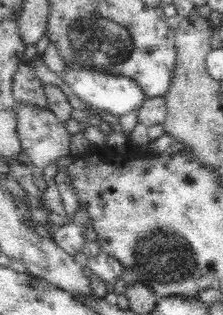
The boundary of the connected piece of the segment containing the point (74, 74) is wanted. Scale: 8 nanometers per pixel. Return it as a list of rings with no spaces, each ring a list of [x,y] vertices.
[[[65,64],[64,73],[60,78],[72,88],[74,94],[84,104],[87,104],[89,108],[98,108],[114,116],[123,117],[125,114],[132,112],[132,110],[139,110],[147,98],[142,87],[134,79],[125,76],[116,76],[114,74],[104,74],[100,70],[96,72],[84,68],[77,68],[77,66],[67,66]]]

